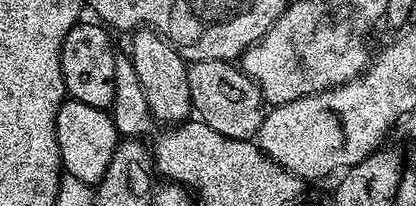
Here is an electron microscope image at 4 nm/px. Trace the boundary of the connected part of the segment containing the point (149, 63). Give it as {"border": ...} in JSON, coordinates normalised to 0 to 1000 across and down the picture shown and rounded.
{"border":[[[337,141],[315,189],[313,282],[322,316],[322,354],[332,354],[332,393],[341,393],[341,451],[351,451],[351,510],[361,510],[368,583],[377,602],[440,602],[464,553],[452,388],[454,311],[423,243],[423,223],[375,150]]]}

